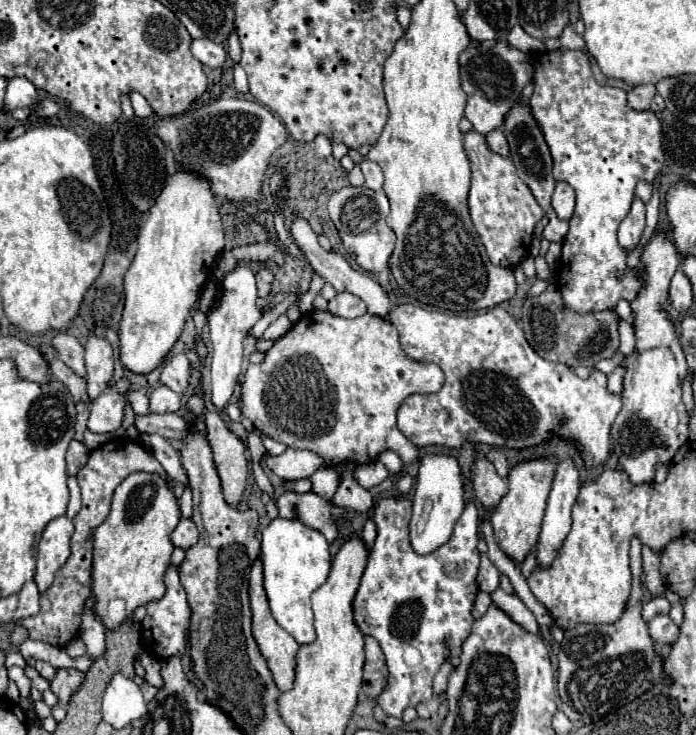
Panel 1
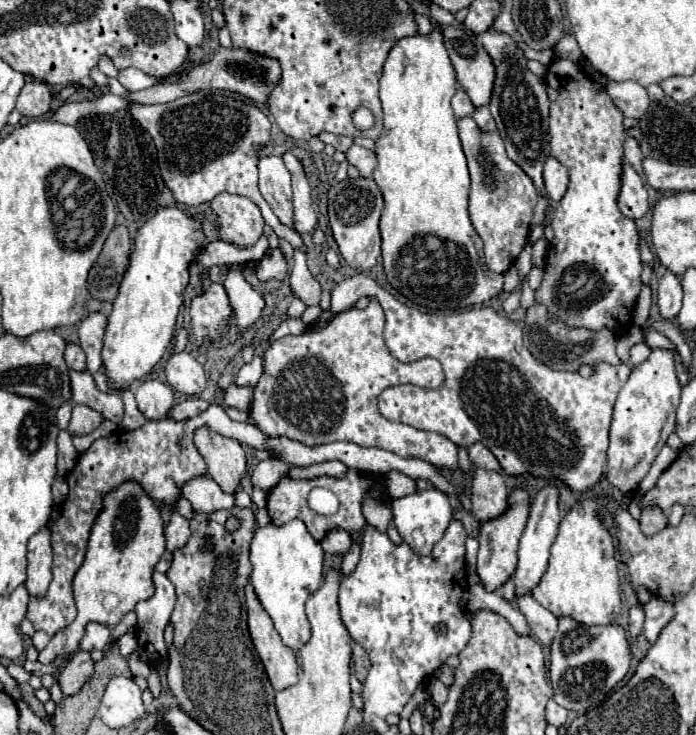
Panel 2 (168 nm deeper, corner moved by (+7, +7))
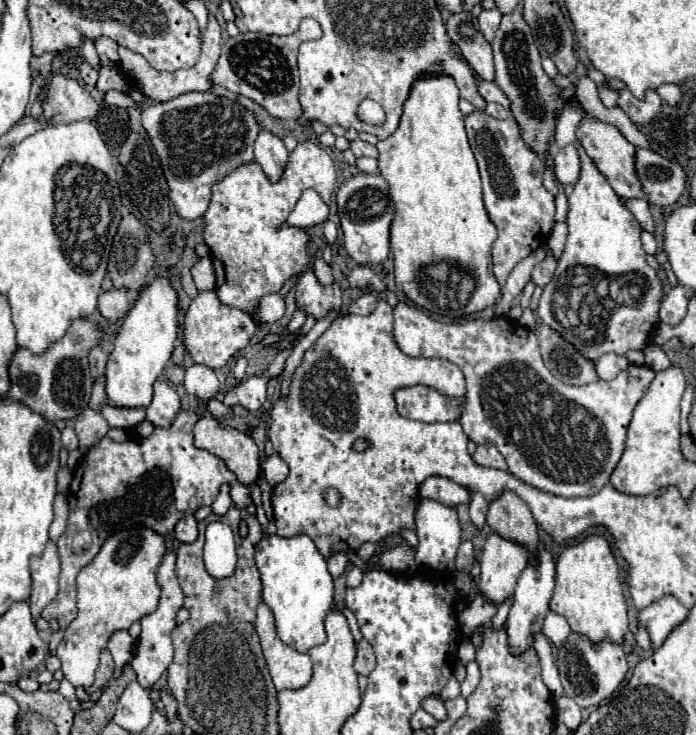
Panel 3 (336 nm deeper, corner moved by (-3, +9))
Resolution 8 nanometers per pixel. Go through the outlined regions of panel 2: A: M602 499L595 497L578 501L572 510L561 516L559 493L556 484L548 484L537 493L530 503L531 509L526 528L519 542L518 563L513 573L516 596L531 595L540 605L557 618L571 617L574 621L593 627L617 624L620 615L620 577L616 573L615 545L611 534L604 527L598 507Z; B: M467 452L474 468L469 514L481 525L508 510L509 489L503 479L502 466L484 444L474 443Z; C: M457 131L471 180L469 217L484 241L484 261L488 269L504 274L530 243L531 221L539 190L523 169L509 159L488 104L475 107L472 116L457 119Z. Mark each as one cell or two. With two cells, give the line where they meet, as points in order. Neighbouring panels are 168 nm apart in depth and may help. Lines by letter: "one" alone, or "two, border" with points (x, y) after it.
A: two, border (562, 517), (556, 536), (549, 547), (545, 573), (531, 594)
B: two, border (474, 469), (476, 467), (485, 468), (489, 471), (501, 473)
C: two, border (470, 116), (485, 131), (497, 130)

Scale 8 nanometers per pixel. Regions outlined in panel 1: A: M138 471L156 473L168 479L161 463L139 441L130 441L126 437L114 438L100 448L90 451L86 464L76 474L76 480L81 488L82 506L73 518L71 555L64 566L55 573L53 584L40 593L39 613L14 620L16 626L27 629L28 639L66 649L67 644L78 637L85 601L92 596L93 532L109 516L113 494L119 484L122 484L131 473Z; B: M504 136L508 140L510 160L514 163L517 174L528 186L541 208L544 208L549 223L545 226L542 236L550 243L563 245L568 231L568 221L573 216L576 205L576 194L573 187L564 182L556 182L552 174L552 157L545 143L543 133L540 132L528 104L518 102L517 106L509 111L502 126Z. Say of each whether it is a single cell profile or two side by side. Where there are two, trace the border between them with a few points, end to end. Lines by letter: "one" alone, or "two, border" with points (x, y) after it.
A: one
B: two, border (556, 182), (550, 197), (550, 205), (560, 219), (567, 221)

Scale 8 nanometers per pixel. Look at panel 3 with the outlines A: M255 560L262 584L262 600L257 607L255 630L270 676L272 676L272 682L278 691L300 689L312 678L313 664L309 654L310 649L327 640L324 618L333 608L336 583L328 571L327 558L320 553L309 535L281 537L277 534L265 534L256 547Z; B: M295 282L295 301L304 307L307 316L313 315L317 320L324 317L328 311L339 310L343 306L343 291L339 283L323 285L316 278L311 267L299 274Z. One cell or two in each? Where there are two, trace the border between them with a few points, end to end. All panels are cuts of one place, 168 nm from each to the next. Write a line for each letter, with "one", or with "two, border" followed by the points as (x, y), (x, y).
A: two, border (262, 598), (273, 615), (277, 636), (297, 650), (308, 652)
B: one

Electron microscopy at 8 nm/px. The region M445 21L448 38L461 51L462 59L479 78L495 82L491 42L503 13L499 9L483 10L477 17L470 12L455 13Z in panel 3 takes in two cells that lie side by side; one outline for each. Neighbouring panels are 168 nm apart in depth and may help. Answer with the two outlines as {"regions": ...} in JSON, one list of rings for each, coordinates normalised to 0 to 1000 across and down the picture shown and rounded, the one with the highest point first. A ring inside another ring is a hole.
{"regions":[[[[717,12],[694,14],[685,22],[685,33],[688,33],[690,42],[695,46],[701,57],[707,57],[710,46],[716,41],[723,18]]],[[[675,16],[654,18],[639,29],[644,52],[662,69],[664,80],[688,106],[711,112],[705,57],[701,57]]]]}

